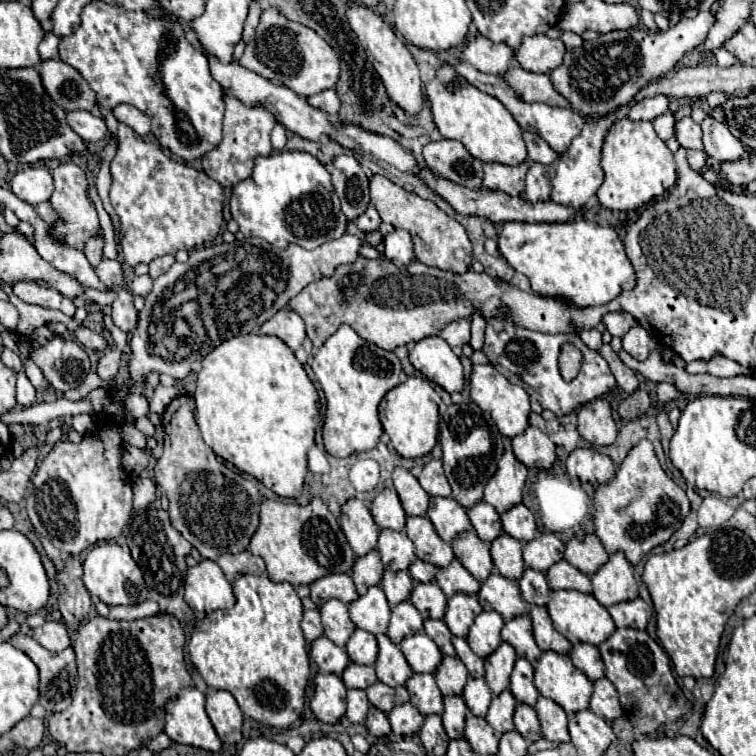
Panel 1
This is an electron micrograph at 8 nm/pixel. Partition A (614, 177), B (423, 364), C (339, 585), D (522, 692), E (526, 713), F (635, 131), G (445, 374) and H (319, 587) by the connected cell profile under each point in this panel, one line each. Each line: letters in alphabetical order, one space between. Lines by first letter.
A F
B G
C H
D
E

